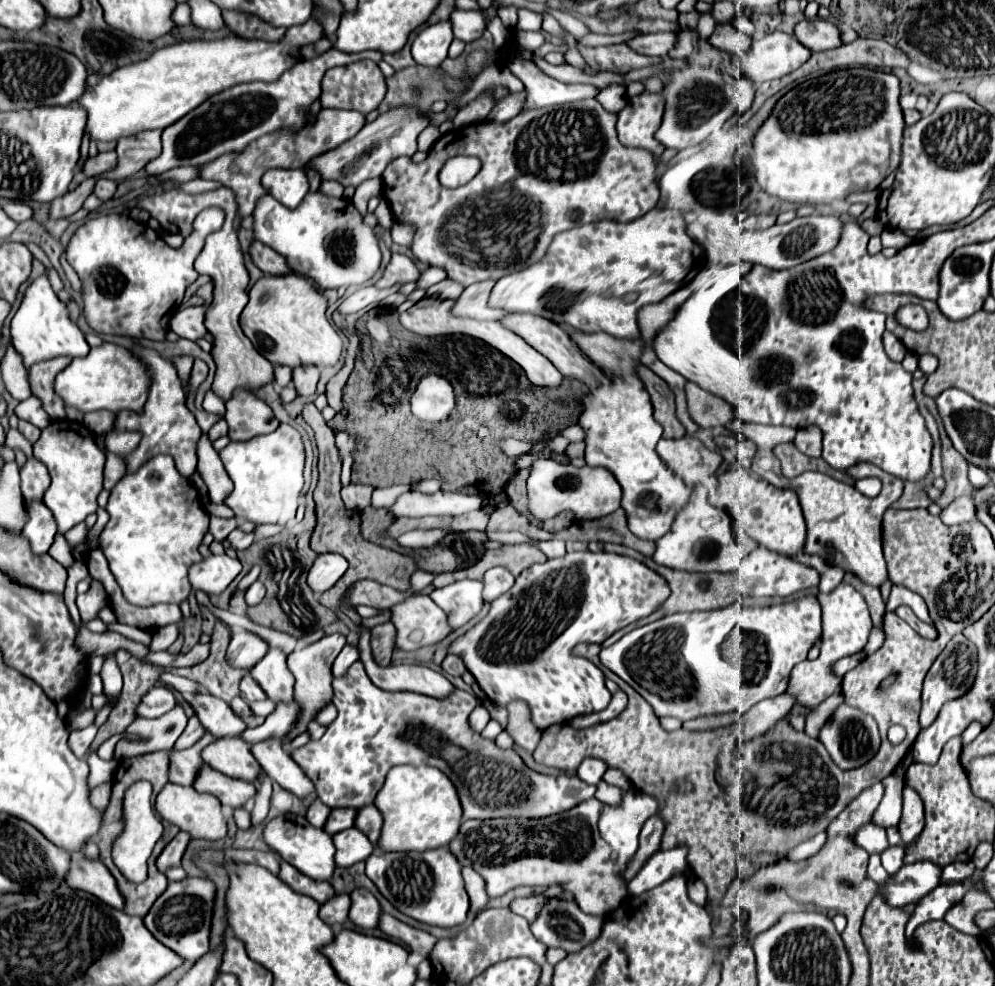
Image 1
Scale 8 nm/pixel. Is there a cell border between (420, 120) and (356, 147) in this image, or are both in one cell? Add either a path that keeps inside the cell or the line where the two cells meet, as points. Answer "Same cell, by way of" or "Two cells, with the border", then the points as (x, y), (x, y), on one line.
Same cell, by way of (395, 126)

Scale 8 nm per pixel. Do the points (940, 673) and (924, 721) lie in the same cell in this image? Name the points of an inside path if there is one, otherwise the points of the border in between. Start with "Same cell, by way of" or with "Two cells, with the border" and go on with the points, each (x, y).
Same cell, by way of (929, 707)

